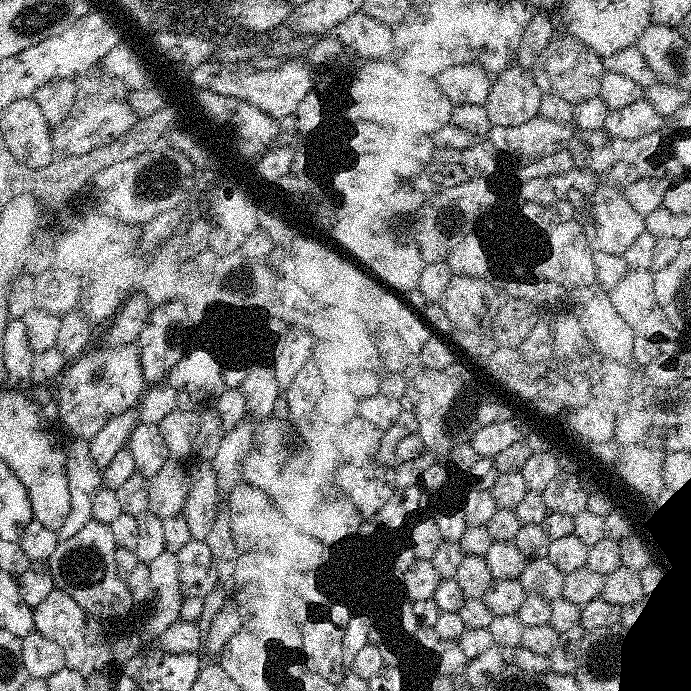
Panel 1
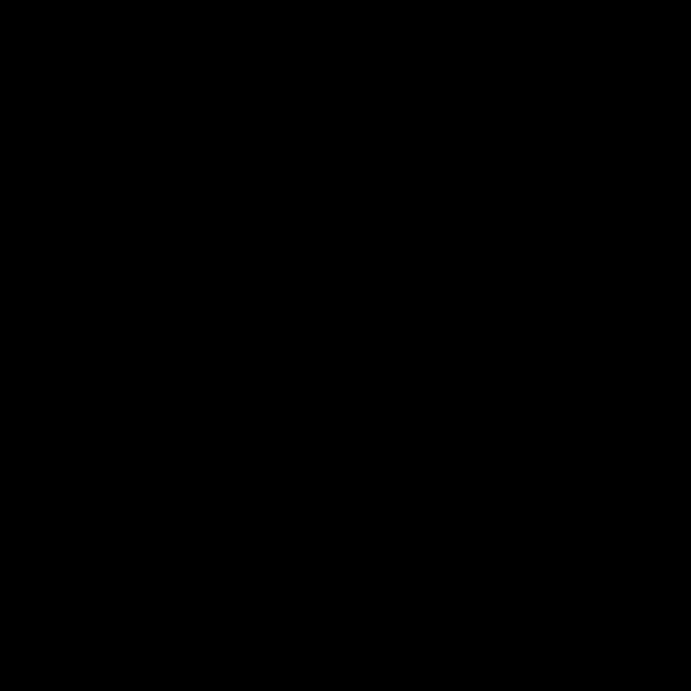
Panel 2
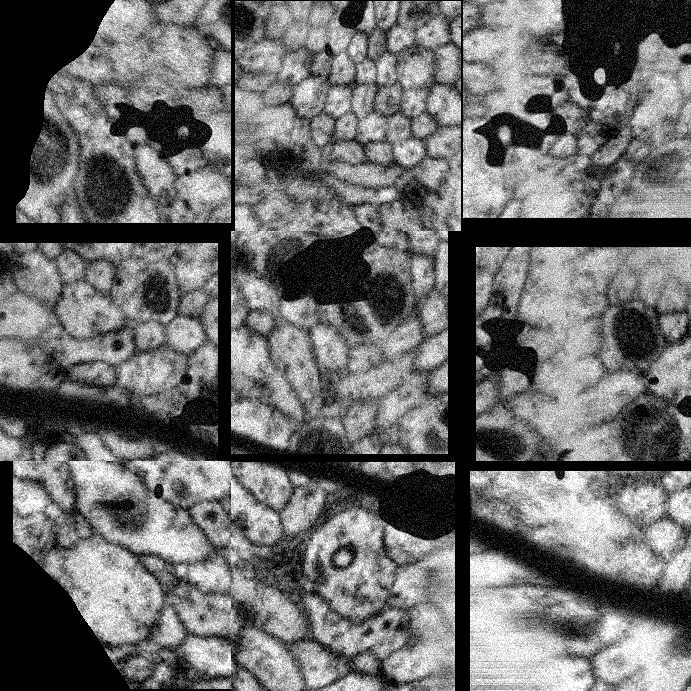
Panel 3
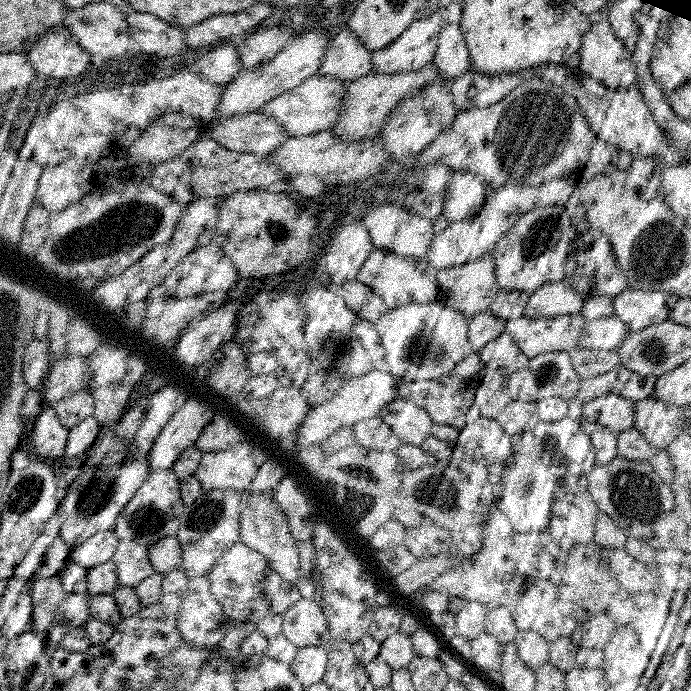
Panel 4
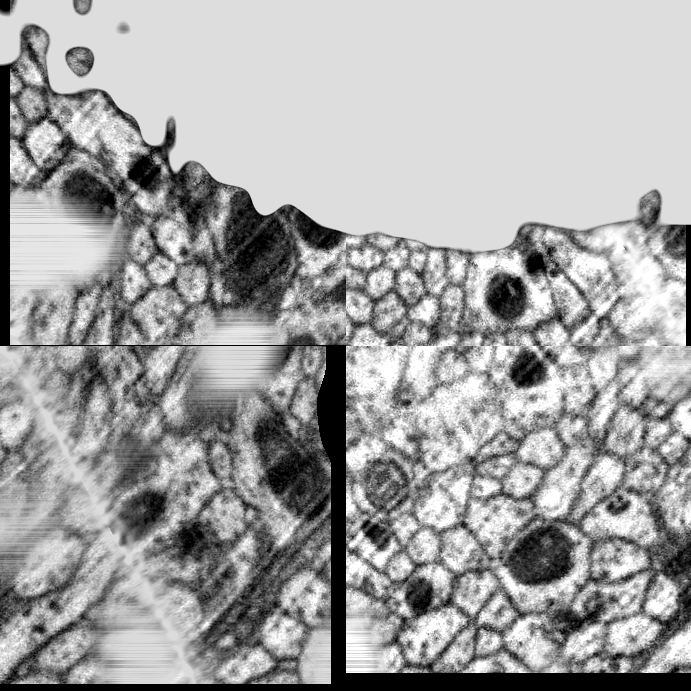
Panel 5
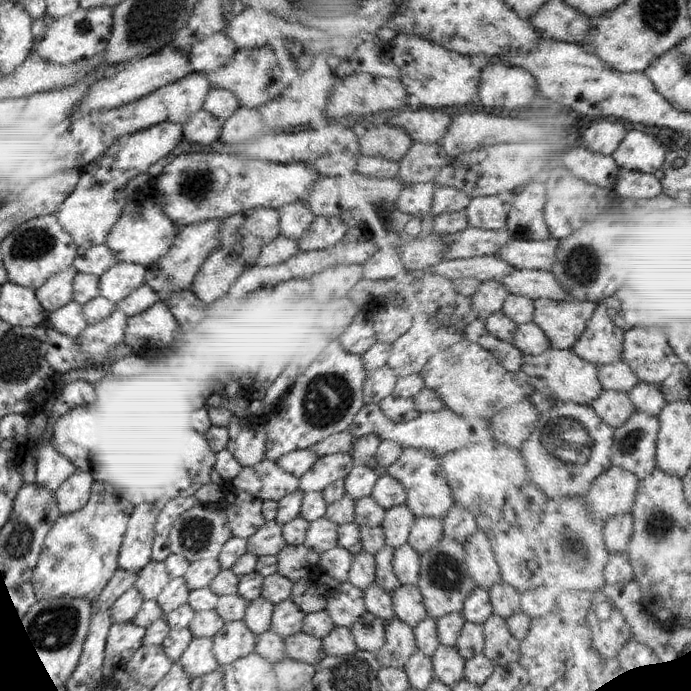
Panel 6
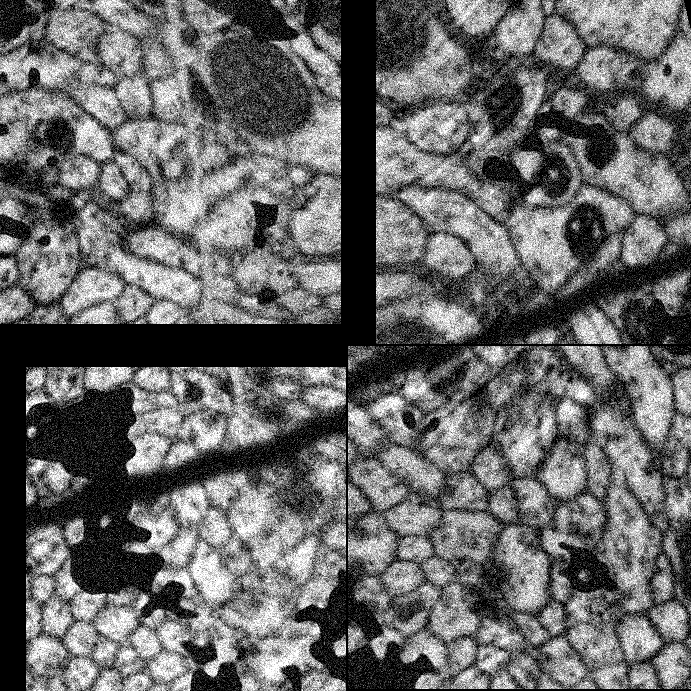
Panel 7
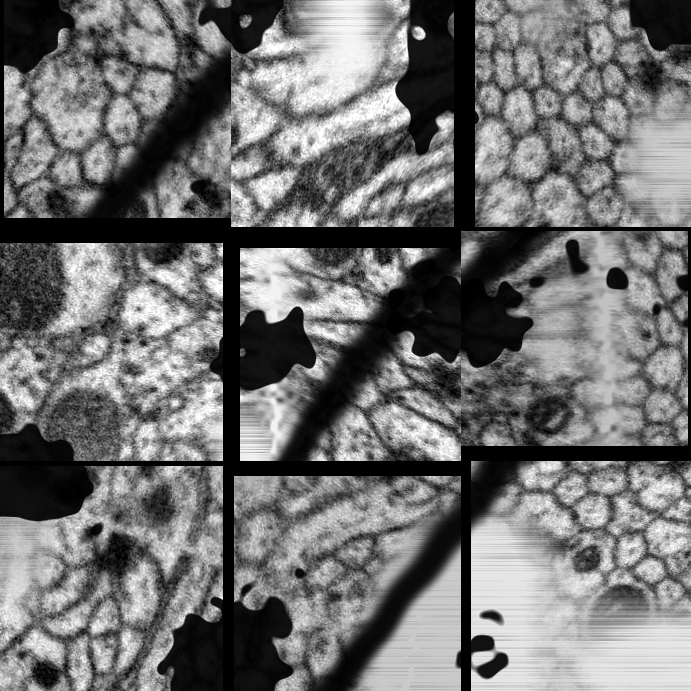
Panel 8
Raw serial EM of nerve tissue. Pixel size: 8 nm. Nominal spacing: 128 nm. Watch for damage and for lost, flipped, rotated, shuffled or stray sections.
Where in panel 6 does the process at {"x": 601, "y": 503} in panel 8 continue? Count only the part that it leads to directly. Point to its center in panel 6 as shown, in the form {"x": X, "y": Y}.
{"x": 612, "y": 406}

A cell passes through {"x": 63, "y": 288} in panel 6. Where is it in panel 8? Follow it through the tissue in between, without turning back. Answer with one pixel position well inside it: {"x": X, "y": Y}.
{"x": 94, "y": 162}

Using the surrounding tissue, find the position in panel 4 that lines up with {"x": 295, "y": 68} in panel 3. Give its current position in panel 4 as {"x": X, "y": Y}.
{"x": 550, "y": 687}

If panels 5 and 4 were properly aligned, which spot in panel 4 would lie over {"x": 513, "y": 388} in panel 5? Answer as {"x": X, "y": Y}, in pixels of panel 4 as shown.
{"x": 371, "y": 494}

